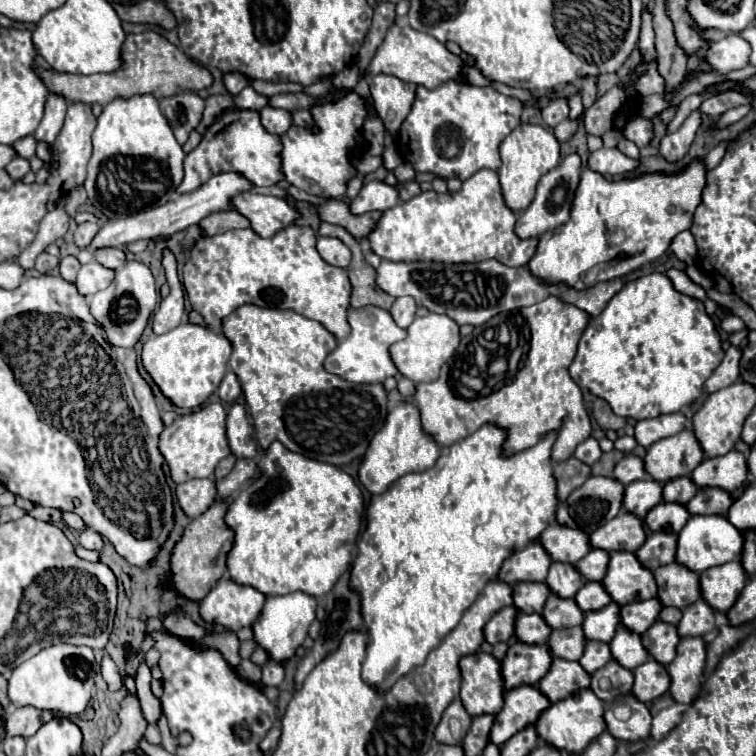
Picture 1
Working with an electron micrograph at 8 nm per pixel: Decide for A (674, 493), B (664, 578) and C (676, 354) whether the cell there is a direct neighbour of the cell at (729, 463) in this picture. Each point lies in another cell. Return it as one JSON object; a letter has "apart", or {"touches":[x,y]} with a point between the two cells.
{"A":{"touches":[694,481]},"B":"apart","C":"apart"}

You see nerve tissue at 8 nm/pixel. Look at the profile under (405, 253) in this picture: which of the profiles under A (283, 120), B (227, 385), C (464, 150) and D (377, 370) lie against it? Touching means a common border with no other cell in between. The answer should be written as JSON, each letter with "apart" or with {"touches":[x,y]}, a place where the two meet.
{"A":"apart","B":"apart","C":{"touches":[479,170]},"D":"apart"}

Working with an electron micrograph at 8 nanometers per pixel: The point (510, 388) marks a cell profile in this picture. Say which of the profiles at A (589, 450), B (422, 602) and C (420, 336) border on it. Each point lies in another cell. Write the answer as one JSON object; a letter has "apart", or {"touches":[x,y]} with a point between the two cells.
{"A":{"touches":[578,444]},"B":{"touches":[506,439]},"C":{"touches":[442,366]}}

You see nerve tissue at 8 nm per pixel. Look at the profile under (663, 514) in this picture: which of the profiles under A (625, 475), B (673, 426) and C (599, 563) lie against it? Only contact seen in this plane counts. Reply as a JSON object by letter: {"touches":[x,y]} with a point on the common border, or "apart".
{"A":"apart","B":"apart","C":"apart"}

